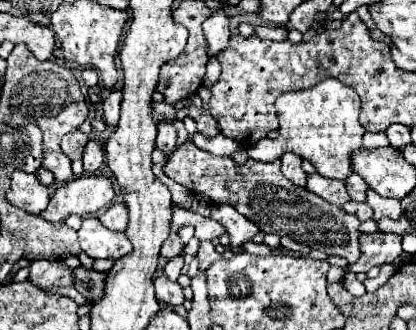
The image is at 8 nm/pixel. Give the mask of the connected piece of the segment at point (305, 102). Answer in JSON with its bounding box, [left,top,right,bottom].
[248,79,362,179]

